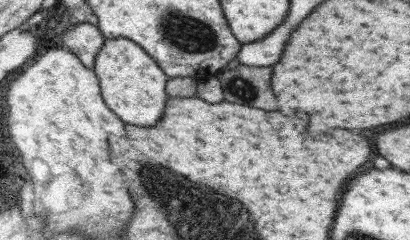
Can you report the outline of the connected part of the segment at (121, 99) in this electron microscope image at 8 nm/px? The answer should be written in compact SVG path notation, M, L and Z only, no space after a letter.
M125 37L105 39L97 51L94 71L99 79L100 91L106 105L126 124L152 127L165 108L168 76L136 42Z

